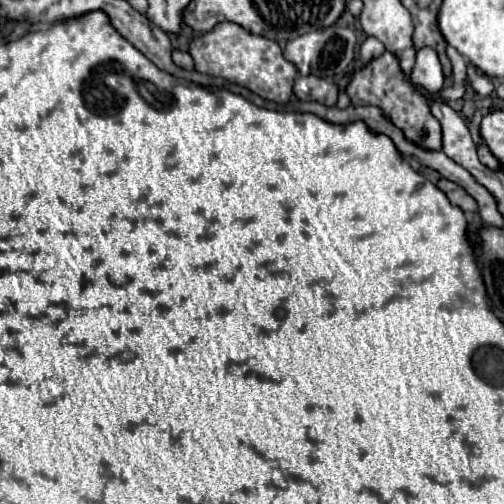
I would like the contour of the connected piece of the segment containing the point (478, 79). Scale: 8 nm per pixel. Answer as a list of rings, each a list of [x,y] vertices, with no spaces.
[[[472,76],[470,78],[470,84],[472,84],[472,88],[480,94],[480,96],[488,96],[492,90],[494,90],[494,84],[492,84],[492,80],[488,78],[488,76]]]

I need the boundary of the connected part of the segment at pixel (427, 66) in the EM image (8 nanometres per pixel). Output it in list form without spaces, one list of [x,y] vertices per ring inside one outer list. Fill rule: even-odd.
[[[420,48],[416,52],[416,64],[410,70],[410,82],[428,92],[442,90],[442,86],[444,86],[442,64],[438,60],[438,54],[432,48]]]

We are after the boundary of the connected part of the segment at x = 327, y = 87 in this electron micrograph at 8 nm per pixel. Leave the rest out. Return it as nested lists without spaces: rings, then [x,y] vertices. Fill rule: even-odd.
[[[306,76],[296,84],[296,96],[302,100],[316,100],[326,106],[334,106],[338,100],[338,86],[326,78]]]

